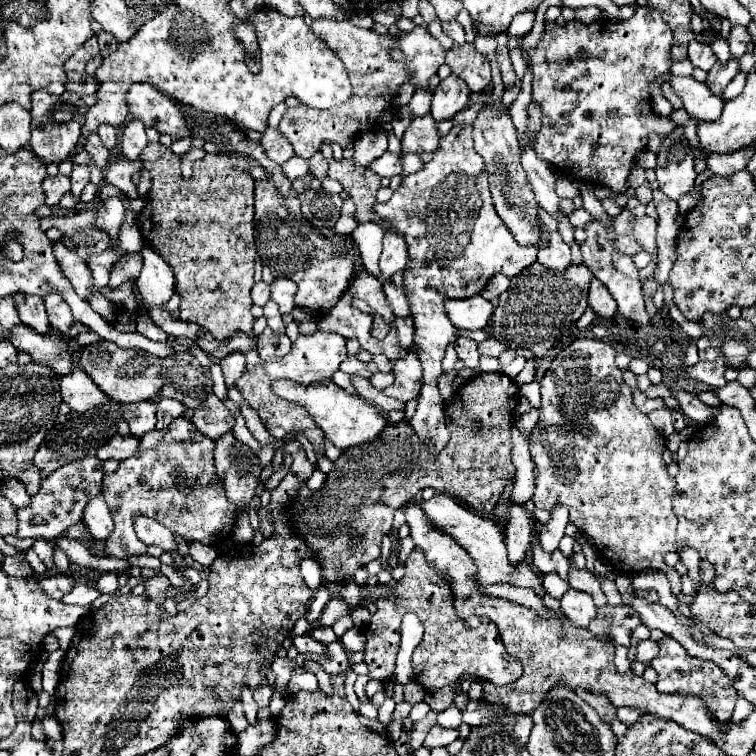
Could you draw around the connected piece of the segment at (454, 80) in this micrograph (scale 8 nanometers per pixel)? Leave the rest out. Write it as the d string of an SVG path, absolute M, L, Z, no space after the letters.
M450 74L440 82L440 86L434 90L432 98L432 118L436 122L452 118L460 110L464 110L470 104L470 90L462 78L456 74Z

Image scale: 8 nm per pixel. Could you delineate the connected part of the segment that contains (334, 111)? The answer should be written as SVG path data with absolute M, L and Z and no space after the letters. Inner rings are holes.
M314 20L312 30L328 44L328 48L340 56L344 62L350 82L352 82L352 96L346 104L330 108L330 110L314 110L304 104L298 108L288 108L284 114L278 130L288 138L294 146L295 155L308 160L320 148L322 142L338 142L342 148L348 148L356 136L368 130L378 130L384 124L384 112L392 110L398 88L406 82L412 82L416 88L428 88L428 80L438 72L438 66L444 64L446 50L440 42L426 32L424 28L414 28L412 32L400 32L398 36L382 36L374 30L366 30L354 26L350 20L334 22L334 20ZM392 50L400 50L404 60L398 62L392 58Z

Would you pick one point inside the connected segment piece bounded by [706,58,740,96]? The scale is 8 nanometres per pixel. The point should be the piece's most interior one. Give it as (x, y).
(720, 74)

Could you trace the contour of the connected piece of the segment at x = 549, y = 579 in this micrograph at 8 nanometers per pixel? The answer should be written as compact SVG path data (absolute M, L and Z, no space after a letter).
M550 574L550 576L544 576L544 580L542 580L542 584L544 584L544 590L552 596L552 598L556 598L556 600L562 600L562 596L566 594L566 590L570 588L562 578L558 578L556 574Z

